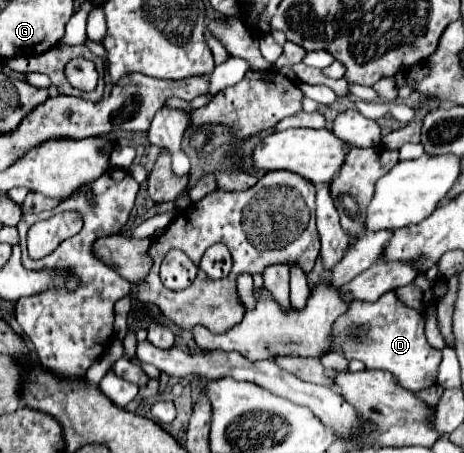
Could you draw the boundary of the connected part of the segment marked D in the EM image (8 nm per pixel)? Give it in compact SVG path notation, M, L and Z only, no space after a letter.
M394 291L384 293L374 303L350 303L348 311L340 315L340 319L332 327L332 345L330 349L336 353L342 353L346 359L358 359L368 369L384 369L390 371L400 387L406 387L408 391L422 391L424 387L432 387L436 383L438 365L442 361L442 353L434 349L424 335L424 315L420 311L414 311L398 301Z

